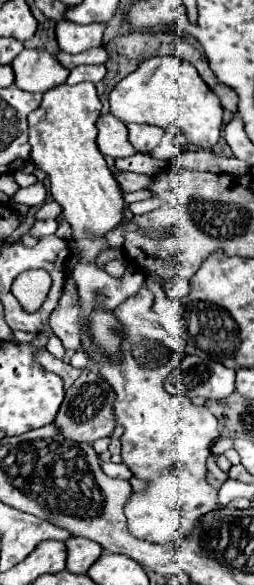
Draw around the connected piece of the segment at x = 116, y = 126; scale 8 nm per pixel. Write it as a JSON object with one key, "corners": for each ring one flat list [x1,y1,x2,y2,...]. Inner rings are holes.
{"corners":[[113,114,99,116,97,130,99,130,97,146,105,156,125,158,125,156,131,156,137,152,127,140,127,126]]}

